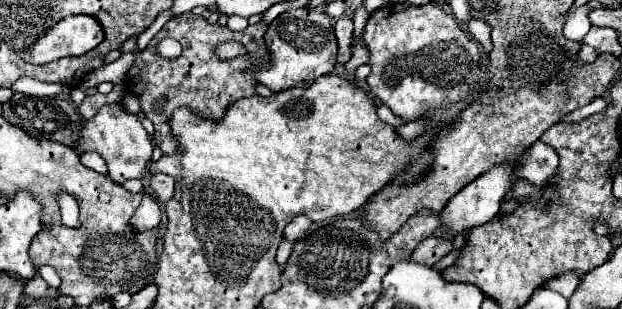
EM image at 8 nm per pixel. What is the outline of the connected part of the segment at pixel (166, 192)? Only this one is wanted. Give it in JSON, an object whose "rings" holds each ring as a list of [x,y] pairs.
{"rings":[[[153,175],[149,181],[147,181],[147,189],[149,193],[161,203],[165,205],[171,197],[173,197],[173,185],[175,185],[175,179],[169,177],[169,175]]]}

